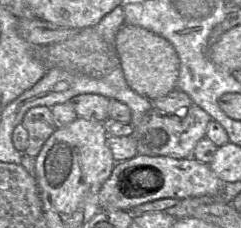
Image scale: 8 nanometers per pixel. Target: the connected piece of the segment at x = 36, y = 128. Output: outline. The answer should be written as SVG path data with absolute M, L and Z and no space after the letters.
M38 106L29 109L22 124L28 131L28 146L23 154L36 158L47 139L57 129L51 108Z

